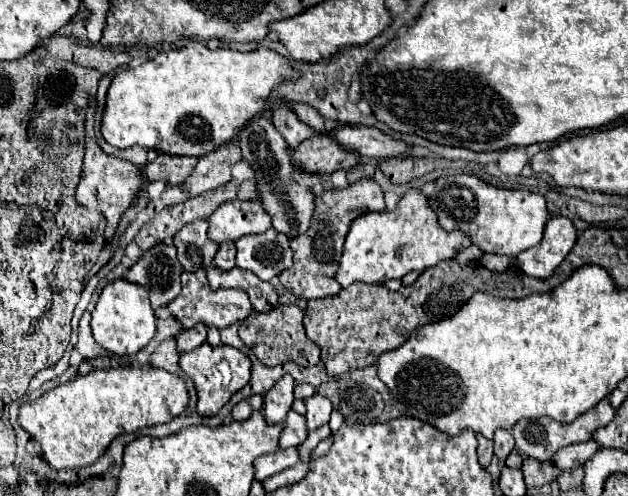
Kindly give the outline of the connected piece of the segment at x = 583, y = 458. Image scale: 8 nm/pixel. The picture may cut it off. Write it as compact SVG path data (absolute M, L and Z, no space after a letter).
M577 442L573 446L565 446L561 450L557 450L551 458L551 462L559 468L559 470L571 470L575 466L581 466L583 462L587 462L587 458L591 458L591 454L595 454L599 450L599 446L595 446L595 442Z

